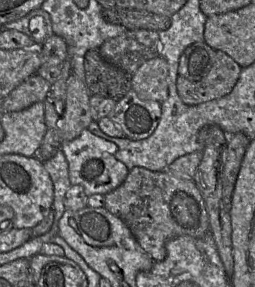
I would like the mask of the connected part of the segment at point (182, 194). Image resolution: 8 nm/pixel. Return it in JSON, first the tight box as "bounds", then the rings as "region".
{"bounds":[104,167,210,262],"region":[[[134,167],[129,170],[125,181],[119,187],[104,195],[104,200],[104,208],[124,222],[140,248],[154,262],[161,262],[166,258],[165,245],[169,240],[184,235],[201,238],[210,232],[205,203],[193,179],[179,177],[168,171],[154,172]]]}

